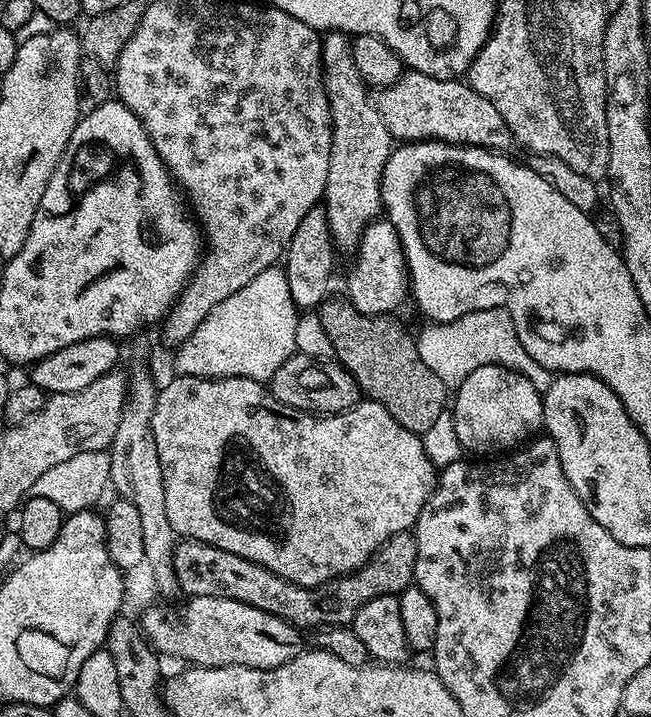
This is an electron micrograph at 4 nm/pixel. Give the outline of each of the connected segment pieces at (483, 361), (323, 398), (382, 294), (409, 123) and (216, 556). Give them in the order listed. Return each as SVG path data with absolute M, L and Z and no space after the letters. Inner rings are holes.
M505 308L474 310L454 322L437 324L429 329L429 332L418 336L416 349L422 362L426 362L426 366L438 374L445 388L459 388L470 374L474 374L474 370L478 370L478 366L502 366L523 374L534 386L534 390L541 394L550 390L554 373L546 366L538 366L538 362L526 354L521 333Z
M297 352L274 372L268 381L268 389L283 405L319 415L344 412L359 403L362 398L355 378L342 364L332 360L312 360L309 356Z
M387 218L375 220L362 234L359 248L355 249L356 261L348 272L347 299L352 301L364 316L387 316L410 296L408 263L404 260L404 247L400 244L394 226Z
M408 70L398 82L379 89L374 103L396 142L441 140L447 144L471 144L473 148L493 150L508 150L514 144L512 132L494 102L482 98L471 84L460 78L439 80L437 76Z
M407 531L394 534L394 538L386 541L356 572L342 576L331 584L322 584L319 588L289 584L278 574L246 558L238 558L238 554L230 554L218 546L197 540L181 539L172 555L172 565L180 584L180 592L188 592L189 597L213 596L246 602L297 626L320 630L325 626L351 625L354 614L358 614L358 610L362 610L370 598L395 596L404 592L413 583L417 558L416 537Z

